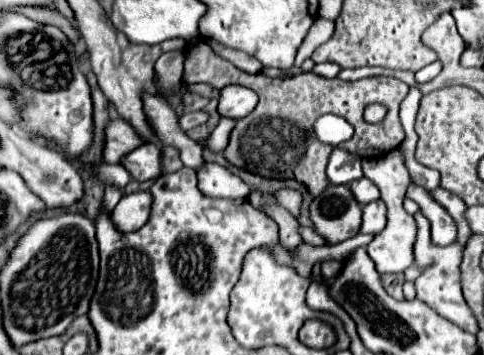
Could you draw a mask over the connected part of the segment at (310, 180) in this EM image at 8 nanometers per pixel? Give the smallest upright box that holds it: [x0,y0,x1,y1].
[183,42,409,196]

